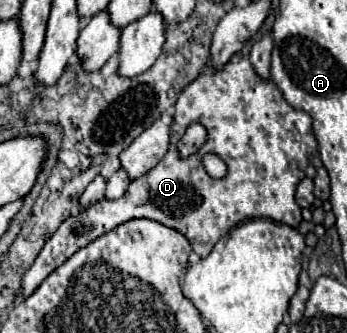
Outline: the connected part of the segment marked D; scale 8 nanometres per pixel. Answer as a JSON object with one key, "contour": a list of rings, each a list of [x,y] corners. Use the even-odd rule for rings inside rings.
{"contour":[[[249,58],[227,62],[221,70],[205,68],[179,94],[173,118],[171,144],[163,160],[141,178],[135,178],[121,198],[103,198],[81,210],[79,216],[69,216],[61,222],[33,266],[25,272],[21,288],[23,296],[29,296],[81,246],[87,246],[105,232],[133,218],[149,218],[181,232],[191,242],[193,252],[201,258],[211,252],[221,236],[247,218],[271,218],[293,228],[299,226],[301,208],[295,202],[295,188],[305,176],[303,166],[309,166],[313,150],[317,152],[313,120],[307,112],[291,108],[283,96],[279,98],[275,84],[271,80],[261,80],[251,68]],[[193,122],[201,122],[207,128],[209,140],[197,154],[181,158],[177,142]],[[205,154],[217,154],[227,164],[225,178],[217,180],[205,172]]]}

